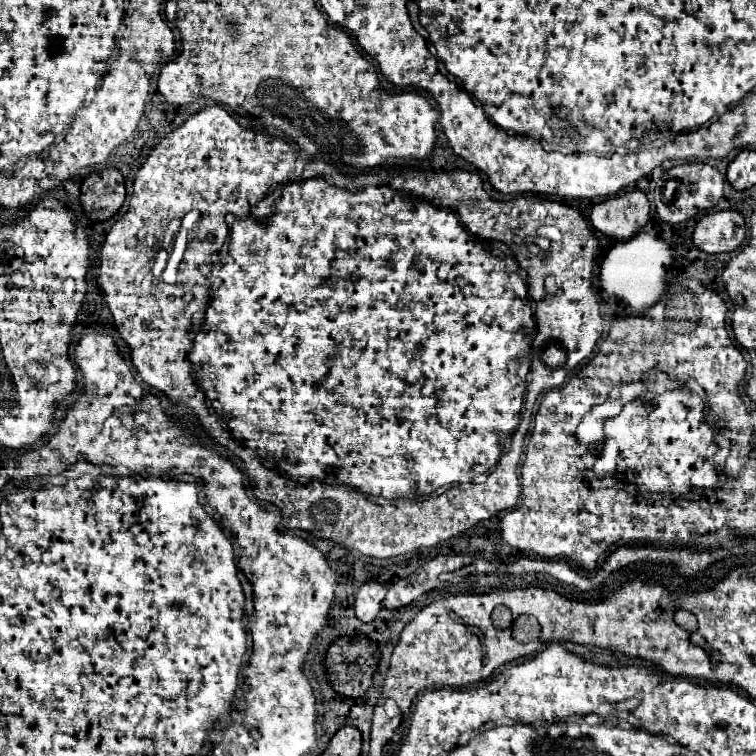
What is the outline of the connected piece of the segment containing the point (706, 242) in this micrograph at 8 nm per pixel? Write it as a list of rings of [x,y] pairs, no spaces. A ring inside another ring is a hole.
[[[737,210],[703,216],[693,232],[693,242],[707,254],[731,252],[745,240],[745,218]]]

